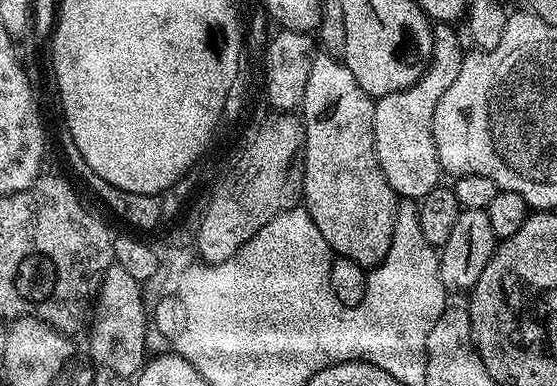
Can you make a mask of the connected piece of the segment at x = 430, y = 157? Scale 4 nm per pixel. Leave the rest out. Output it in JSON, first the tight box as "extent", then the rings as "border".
{"extent":[374,22,464,198],"border":[[[441,22],[433,25],[434,49],[422,77],[412,86],[390,92],[374,100],[374,145],[376,158],[388,186],[402,198],[421,198],[443,179],[442,164],[434,141],[434,115],[444,92],[456,82],[464,53],[457,42],[455,29]]]}

